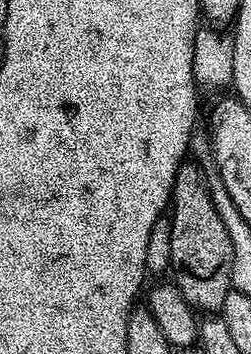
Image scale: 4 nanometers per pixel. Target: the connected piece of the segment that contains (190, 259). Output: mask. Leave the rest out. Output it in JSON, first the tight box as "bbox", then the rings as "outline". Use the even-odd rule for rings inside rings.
{"bbox":[170,161,234,313],"outline":[[[185,161],[178,169],[170,207],[171,270],[176,271],[174,282],[177,289],[182,293],[182,297],[186,297],[186,301],[193,309],[202,313],[223,312],[226,297],[234,289],[232,286],[234,245],[212,200],[209,180],[204,180],[204,171],[198,164]]]}

